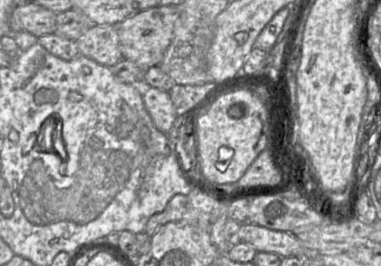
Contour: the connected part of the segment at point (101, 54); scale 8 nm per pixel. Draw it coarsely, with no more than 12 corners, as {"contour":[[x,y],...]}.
{"contour":[[93,25],[80,55],[112,67],[123,59],[114,25]]}

